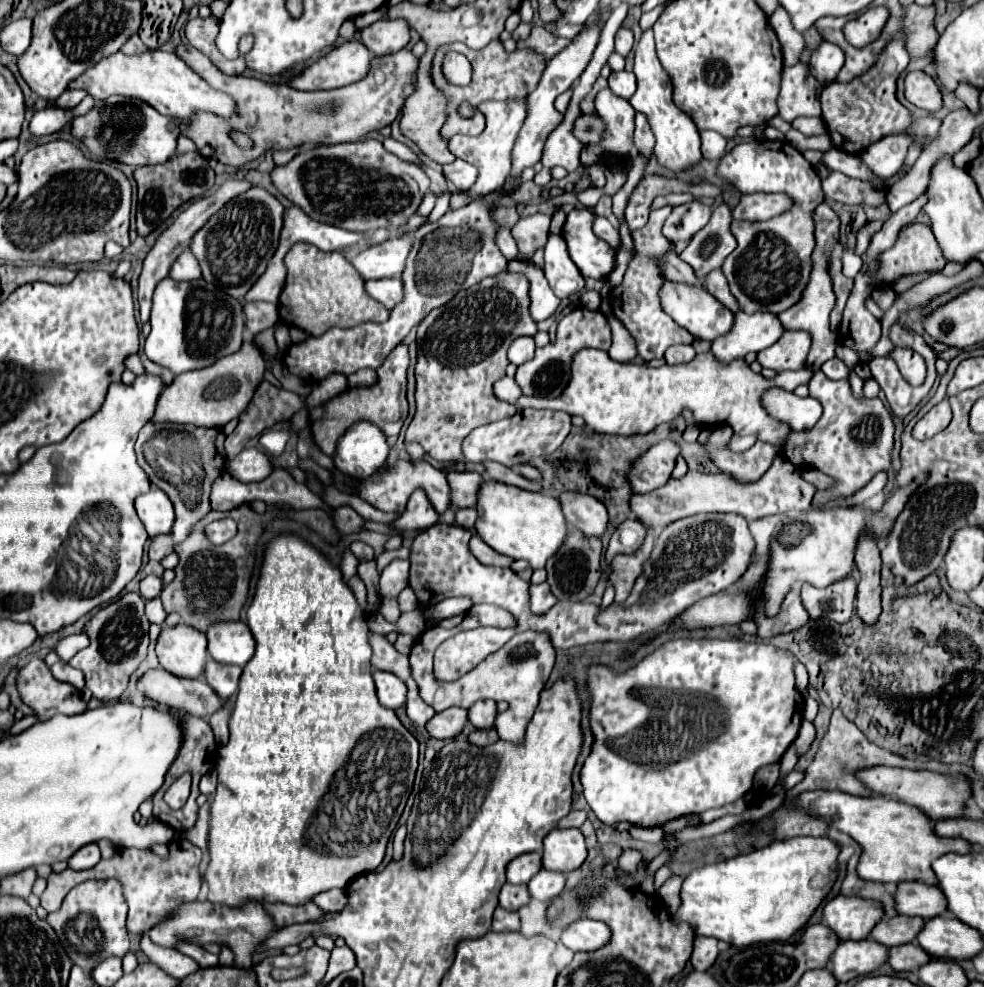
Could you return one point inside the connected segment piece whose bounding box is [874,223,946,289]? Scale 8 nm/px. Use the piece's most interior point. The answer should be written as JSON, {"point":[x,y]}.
{"point":[915,251]}

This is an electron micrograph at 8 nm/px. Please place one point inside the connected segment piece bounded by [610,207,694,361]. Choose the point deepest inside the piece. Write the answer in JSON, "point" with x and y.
{"point":[635,302]}

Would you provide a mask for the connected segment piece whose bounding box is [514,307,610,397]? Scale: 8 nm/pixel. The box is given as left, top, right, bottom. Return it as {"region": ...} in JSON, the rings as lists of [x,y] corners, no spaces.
{"region":[[[578,307],[558,323],[558,339],[542,349],[536,349],[534,359],[530,359],[518,367],[514,381],[522,389],[522,395],[558,397],[564,391],[566,381],[570,379],[572,355],[584,347],[608,351],[610,349],[610,325],[608,325],[608,319],[600,311],[590,311],[586,307]]]}

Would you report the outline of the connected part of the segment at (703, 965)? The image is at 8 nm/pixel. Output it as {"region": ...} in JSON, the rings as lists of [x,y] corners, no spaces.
{"region":[[[696,937],[694,941],[694,951],[692,951],[692,967],[696,971],[706,971],[714,965],[718,949],[716,949],[716,939],[714,937]]]}

